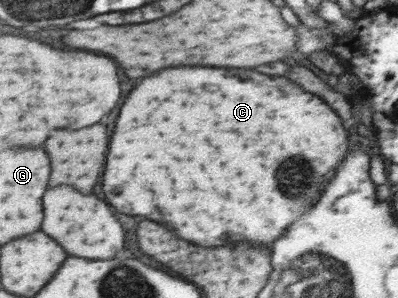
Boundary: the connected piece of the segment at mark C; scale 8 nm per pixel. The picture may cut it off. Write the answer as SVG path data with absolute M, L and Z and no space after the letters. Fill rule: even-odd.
M213 67L163 69L163 71L157 71L149 77L145 77L131 91L125 105L121 107L119 117L115 121L115 131L111 135L111 145L109 145L109 153L107 153L107 165L105 165L105 175L103 175L101 189L105 191L103 193L105 199L117 211L121 211L125 215L143 215L143 217L147 217L155 223L169 225L169 227L173 227L173 231L179 239L191 241L195 245L223 247L223 245L231 245L231 243L237 243L237 241L251 241L253 245L271 247L271 243L275 239L279 239L291 223L295 223L311 205L315 205L315 201L321 197L323 183L331 181L331 177L335 177L340 163L348 152L347 141L350 139L348 137L349 133L344 127L345 124L342 119L323 98L301 89L299 85L287 77L269 77L269 75L263 75L263 73L257 73L257 71L253 71L253 75L249 75L249 71L245 71L245 69L213 69ZM295 155L307 159L311 165L317 167L317 181L313 183L311 189L307 189L307 193L291 199L291 197L283 195L283 161L289 159L289 157L295 157Z

